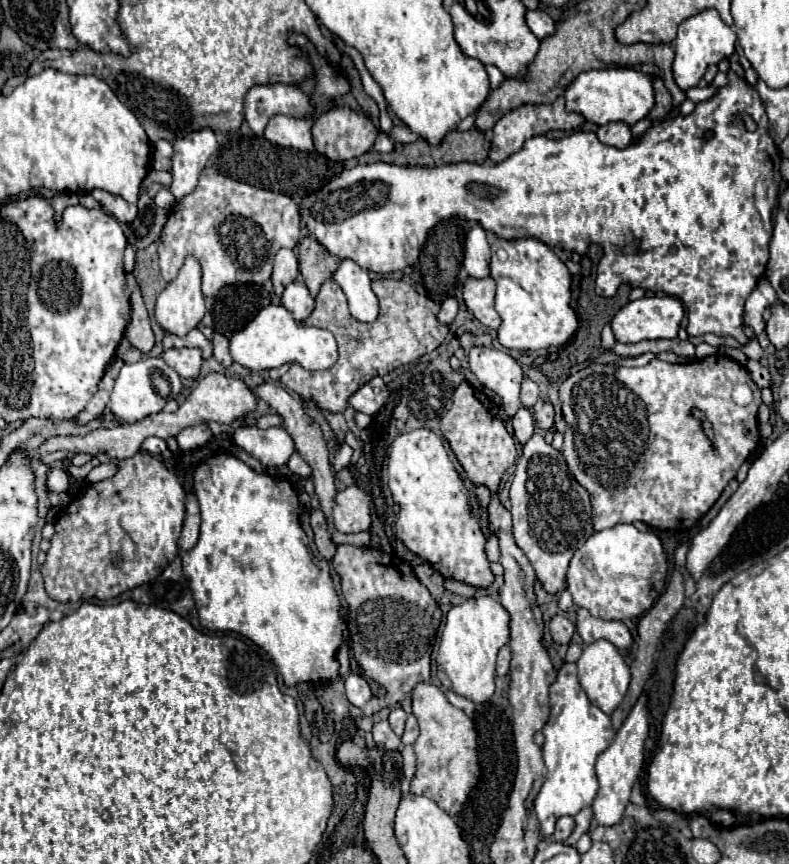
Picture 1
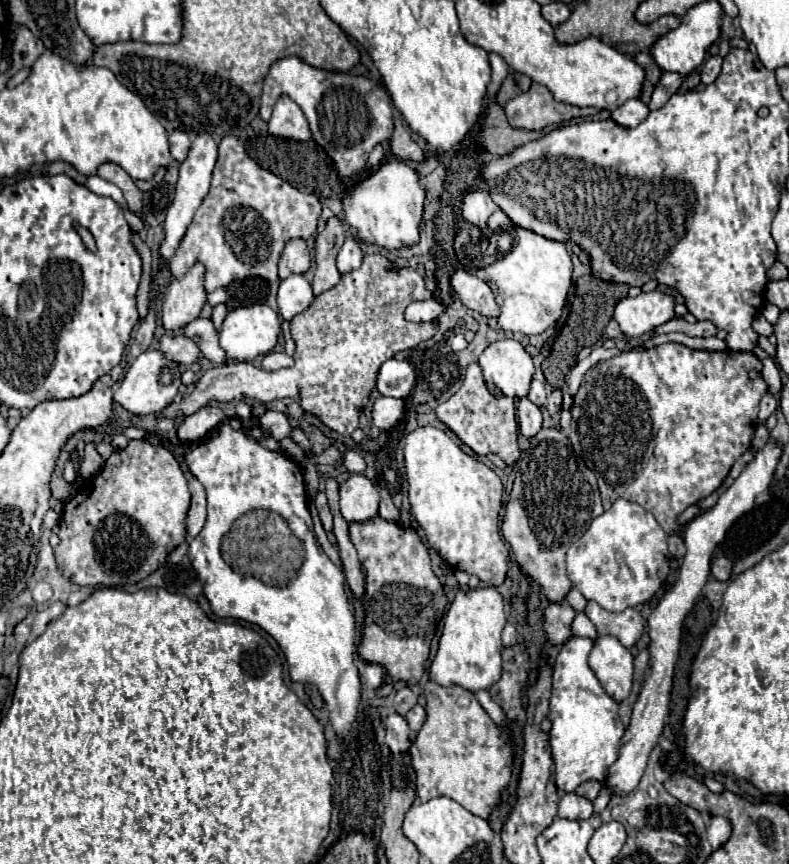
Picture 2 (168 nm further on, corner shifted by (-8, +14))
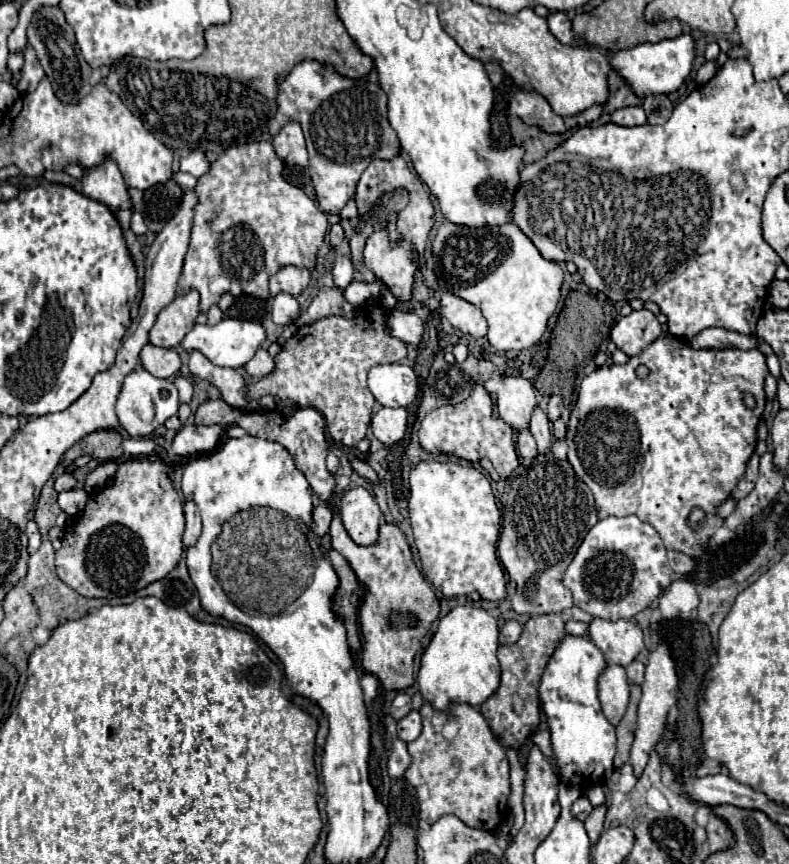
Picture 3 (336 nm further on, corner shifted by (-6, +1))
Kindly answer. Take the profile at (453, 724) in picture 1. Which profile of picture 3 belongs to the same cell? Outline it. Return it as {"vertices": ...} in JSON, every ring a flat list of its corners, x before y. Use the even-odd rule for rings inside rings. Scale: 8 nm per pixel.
{"vertices":[[424,703,420,715,424,729,416,741,408,743,412,763,404,773,406,781,416,789,420,817,434,823,442,815,452,813,468,827,494,831,506,813,506,801,510,795,510,763,486,719,472,705,464,703,452,703,446,711,436,711,430,703],[450,719,458,721,458,733,454,739,446,739,442,735,442,727]]}

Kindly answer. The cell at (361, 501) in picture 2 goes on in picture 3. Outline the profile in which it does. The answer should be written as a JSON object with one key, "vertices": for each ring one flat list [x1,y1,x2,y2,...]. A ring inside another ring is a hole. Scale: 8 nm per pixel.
{"vertices":[[364,487,348,489,340,499,342,523,358,545,372,545,378,539,378,527,382,513,378,503]]}

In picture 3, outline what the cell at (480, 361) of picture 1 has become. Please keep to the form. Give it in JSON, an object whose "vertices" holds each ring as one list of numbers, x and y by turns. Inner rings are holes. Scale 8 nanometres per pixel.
{"vertices":[[492,373,492,377,484,383,486,389,494,389,498,397,500,417,512,425,514,429,526,429,530,415,536,407,534,385,522,375,506,375]]}

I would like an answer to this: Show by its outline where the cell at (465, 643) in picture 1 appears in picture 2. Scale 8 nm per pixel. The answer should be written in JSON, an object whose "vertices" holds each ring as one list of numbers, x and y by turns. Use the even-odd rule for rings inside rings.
{"vertices":[[494,586,458,592,444,620,444,630,438,642,438,652,430,664,430,678,442,686,458,684,470,692,488,690,502,674,502,642,500,634,506,624,504,600]]}

